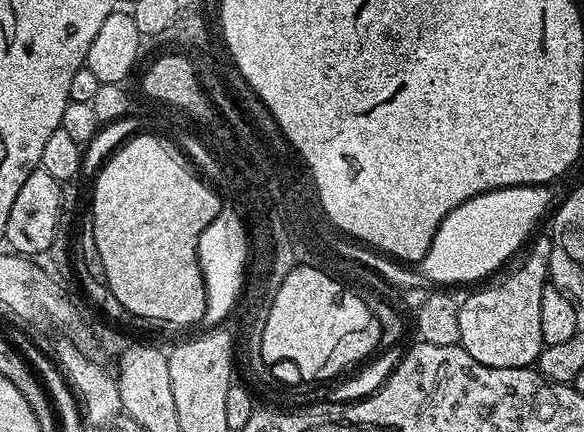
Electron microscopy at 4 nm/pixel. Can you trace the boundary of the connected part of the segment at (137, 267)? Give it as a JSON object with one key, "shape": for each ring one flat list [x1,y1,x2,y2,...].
{"shape":[[136,133,118,147,94,179,95,199,89,217,104,279,117,300,135,318,152,318,175,326,199,324,206,312,206,284,199,266,198,238,219,214,221,199,198,173,190,174,153,135,143,133]]}

